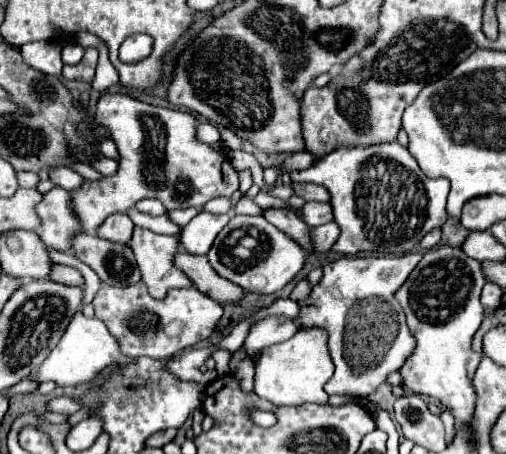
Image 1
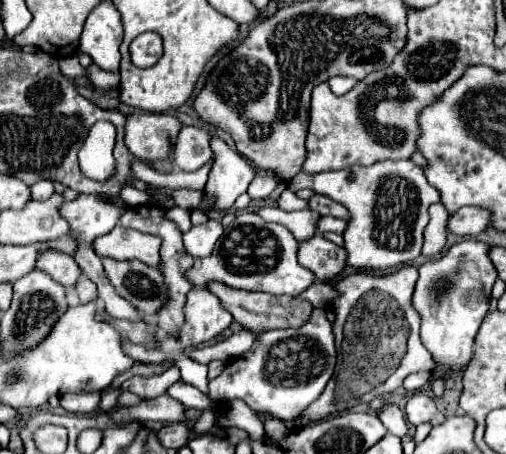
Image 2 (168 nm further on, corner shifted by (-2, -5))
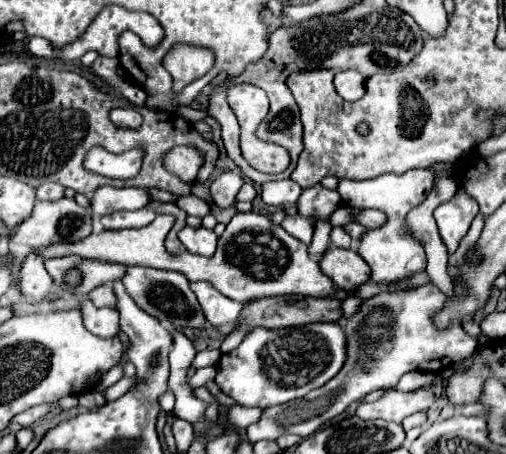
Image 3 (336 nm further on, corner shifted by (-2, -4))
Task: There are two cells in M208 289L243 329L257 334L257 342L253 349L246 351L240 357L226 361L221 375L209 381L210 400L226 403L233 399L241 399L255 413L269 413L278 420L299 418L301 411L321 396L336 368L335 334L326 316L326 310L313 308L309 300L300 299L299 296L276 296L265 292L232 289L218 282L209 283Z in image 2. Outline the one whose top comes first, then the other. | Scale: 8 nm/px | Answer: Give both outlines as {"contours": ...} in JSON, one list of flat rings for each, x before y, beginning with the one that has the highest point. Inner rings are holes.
{"contours":[[[218,282,209,283,208,289,221,301,221,305,231,313,233,319,243,329,255,334,274,329,302,327,314,312,313,305,309,303,309,300,300,299,299,296,276,296,265,292,232,289]],[[314,308,309,320,299,328,274,329,257,334,257,342,253,349,246,351,240,357,226,361,221,375,209,381,210,400,226,403,233,399,241,399,253,409,255,413,271,414,278,420,292,420,299,418,301,411,311,405,321,396,327,382,334,374,337,362,335,334,333,326,326,316,326,310]]]}

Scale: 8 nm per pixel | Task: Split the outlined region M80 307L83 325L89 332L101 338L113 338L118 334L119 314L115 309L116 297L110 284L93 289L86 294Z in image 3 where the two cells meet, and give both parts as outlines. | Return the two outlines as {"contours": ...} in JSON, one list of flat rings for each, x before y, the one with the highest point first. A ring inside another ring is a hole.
{"contours":[[[103,284,102,286,93,289,92,292,86,294,86,298,98,308,114,307,116,305,115,293,111,289,110,284]],[[86,297,80,307,83,316,83,325,89,332,101,338,113,338,118,334,119,314,115,307,95,306]]]}

